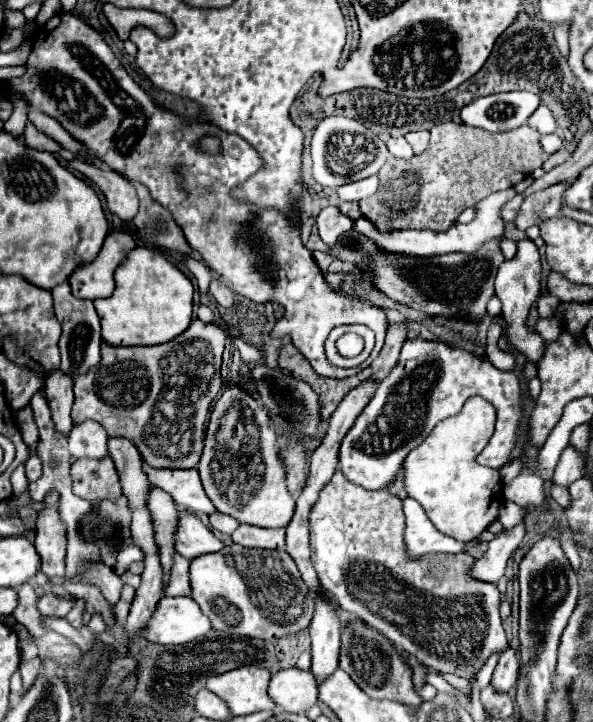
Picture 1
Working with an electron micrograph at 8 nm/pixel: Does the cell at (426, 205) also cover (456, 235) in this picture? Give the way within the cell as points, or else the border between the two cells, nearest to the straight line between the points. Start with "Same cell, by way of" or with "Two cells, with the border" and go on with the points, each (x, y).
Two cells, with the border (363, 216), (372, 221), (373, 224), (376, 224), (381, 232), (411, 228), (447, 231), (457, 222)

